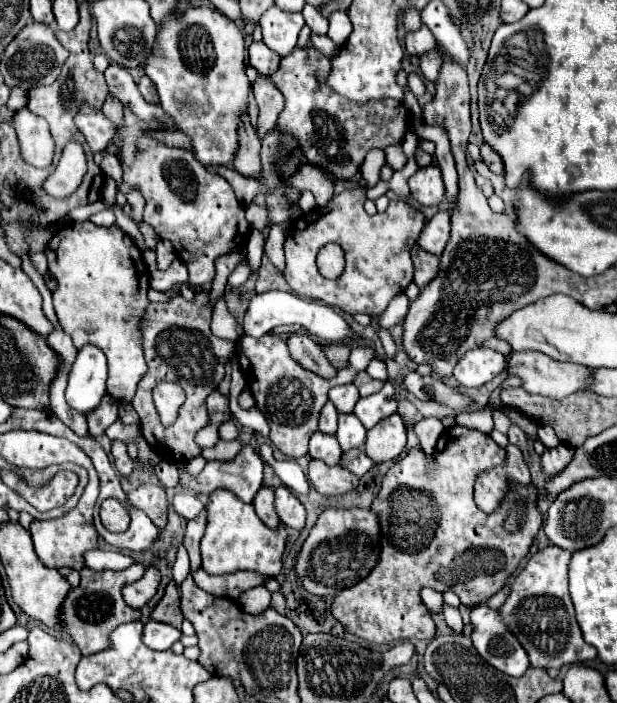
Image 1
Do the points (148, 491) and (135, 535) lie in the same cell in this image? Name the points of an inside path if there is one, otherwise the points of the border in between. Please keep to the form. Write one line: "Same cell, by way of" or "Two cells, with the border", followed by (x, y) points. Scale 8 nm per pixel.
Two cells, with the border (131, 509), (141, 510), (142, 512), (145, 512), (151, 518), (153, 525), (155, 525), (155, 527), (157, 527), (157, 529), (160, 532)

